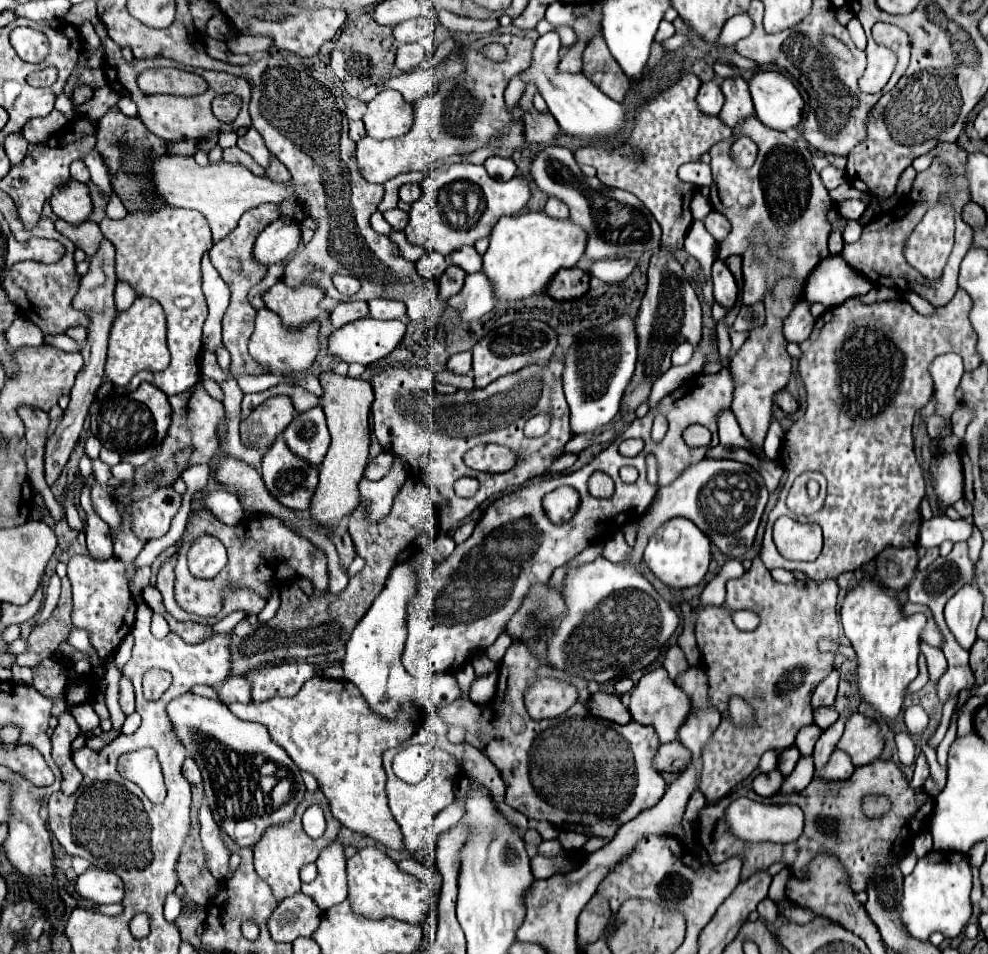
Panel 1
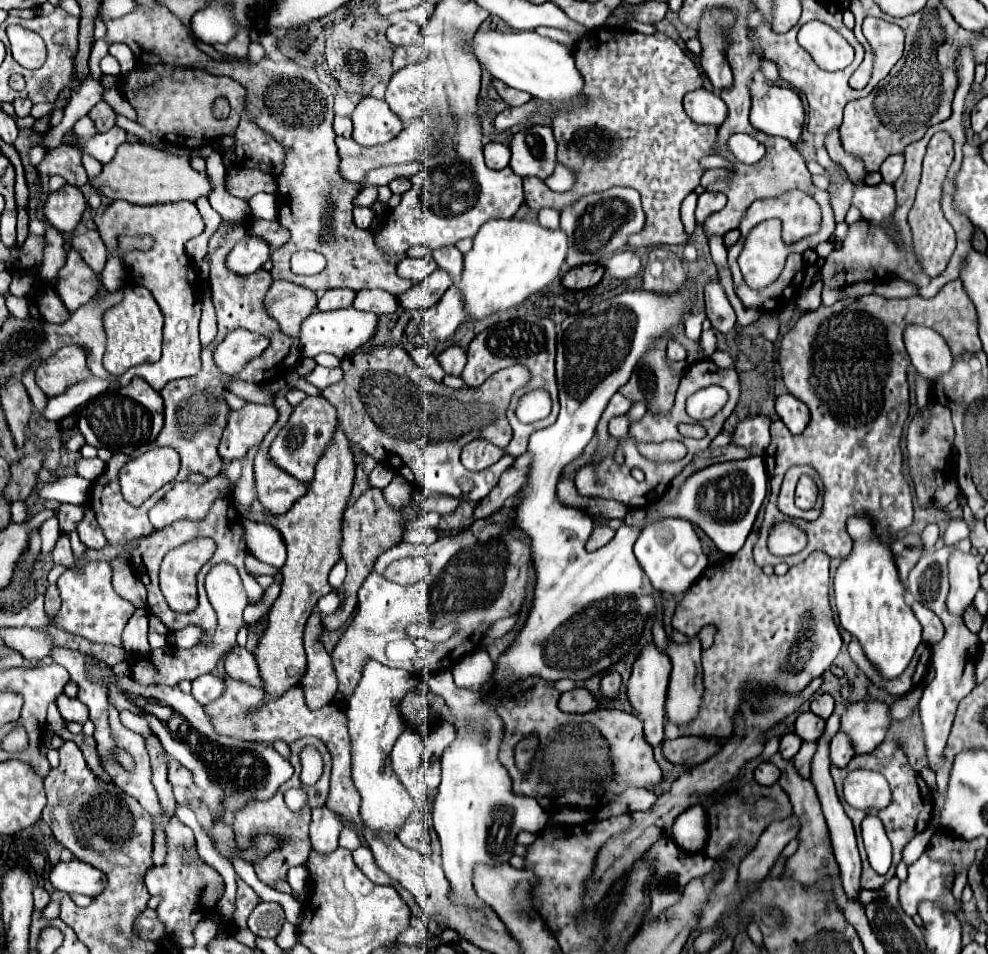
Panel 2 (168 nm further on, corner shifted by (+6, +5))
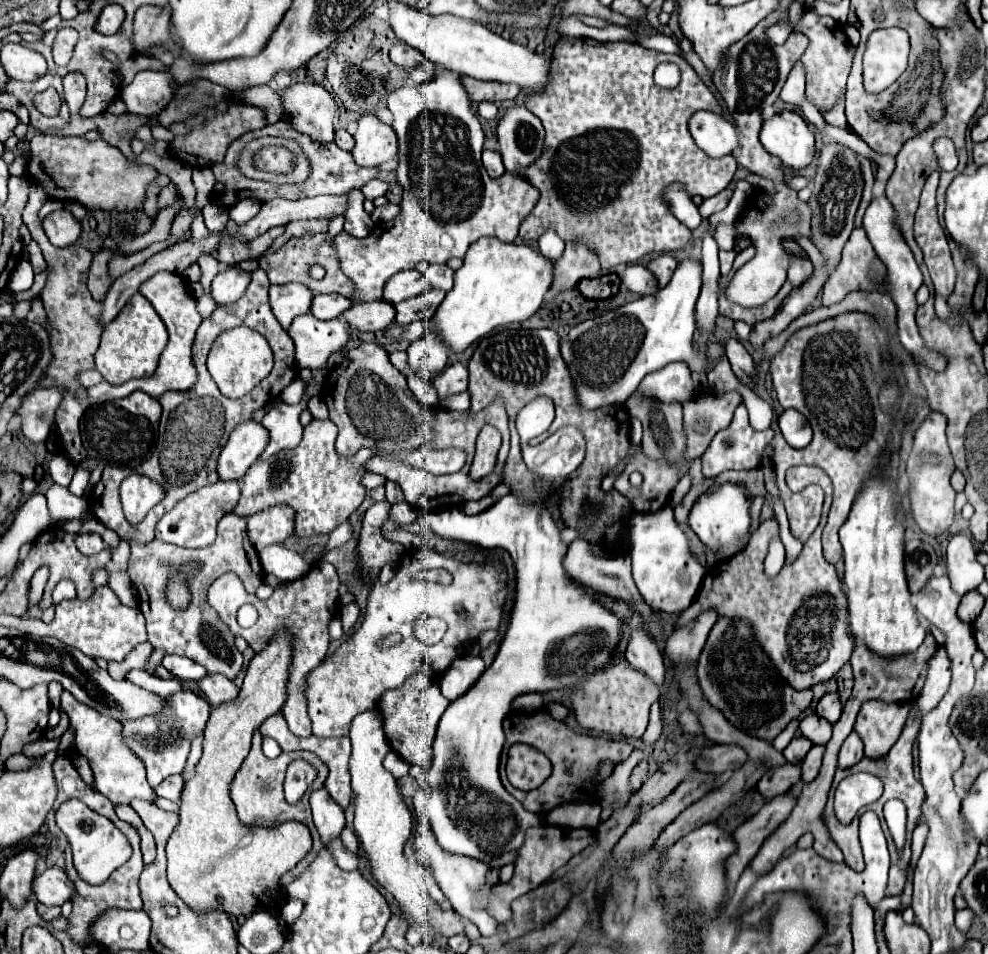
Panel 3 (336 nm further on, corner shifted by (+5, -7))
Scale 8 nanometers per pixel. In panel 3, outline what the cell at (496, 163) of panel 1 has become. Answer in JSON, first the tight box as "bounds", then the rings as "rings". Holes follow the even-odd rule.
{"bounds":[482,150,506,178],"rings":[[[482,150],[482,164],[484,164],[486,172],[490,174],[490,178],[500,178],[506,172],[500,154],[492,152],[492,150]]]}

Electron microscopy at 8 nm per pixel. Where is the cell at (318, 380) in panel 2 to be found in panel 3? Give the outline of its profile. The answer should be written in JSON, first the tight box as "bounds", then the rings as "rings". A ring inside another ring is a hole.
{"bounds":[260,394,309,460],"rings":[[[304,394],[302,400],[296,406],[280,402],[272,410],[268,410],[266,430],[270,434],[270,442],[260,456],[262,460],[278,454],[280,450],[292,450],[300,444],[302,424],[298,420],[298,416],[300,416],[300,410],[307,408],[309,398],[308,395]]]}

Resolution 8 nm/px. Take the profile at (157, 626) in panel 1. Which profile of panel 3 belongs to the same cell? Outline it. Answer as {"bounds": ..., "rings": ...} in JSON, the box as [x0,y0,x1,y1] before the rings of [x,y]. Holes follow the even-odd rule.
{"bounds":[162,656,206,680],"rings":[[[164,656],[162,666],[180,680],[198,680],[206,676],[206,668],[184,656]]]}

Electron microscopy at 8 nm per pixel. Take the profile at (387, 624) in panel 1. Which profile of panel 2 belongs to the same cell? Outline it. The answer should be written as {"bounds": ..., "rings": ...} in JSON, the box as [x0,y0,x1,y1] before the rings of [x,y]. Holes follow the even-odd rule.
{"bounds":[347,658,417,834],"rings":[[[373,658],[365,660],[361,680],[347,702],[347,720],[351,734],[351,756],[353,756],[353,782],[361,794],[361,818],[373,830],[385,830],[397,834],[399,826],[413,812],[415,804],[409,792],[395,778],[389,762],[389,752],[401,732],[407,728],[401,716],[401,700],[405,694],[415,690],[417,678],[411,678],[407,670],[389,668]]]}

